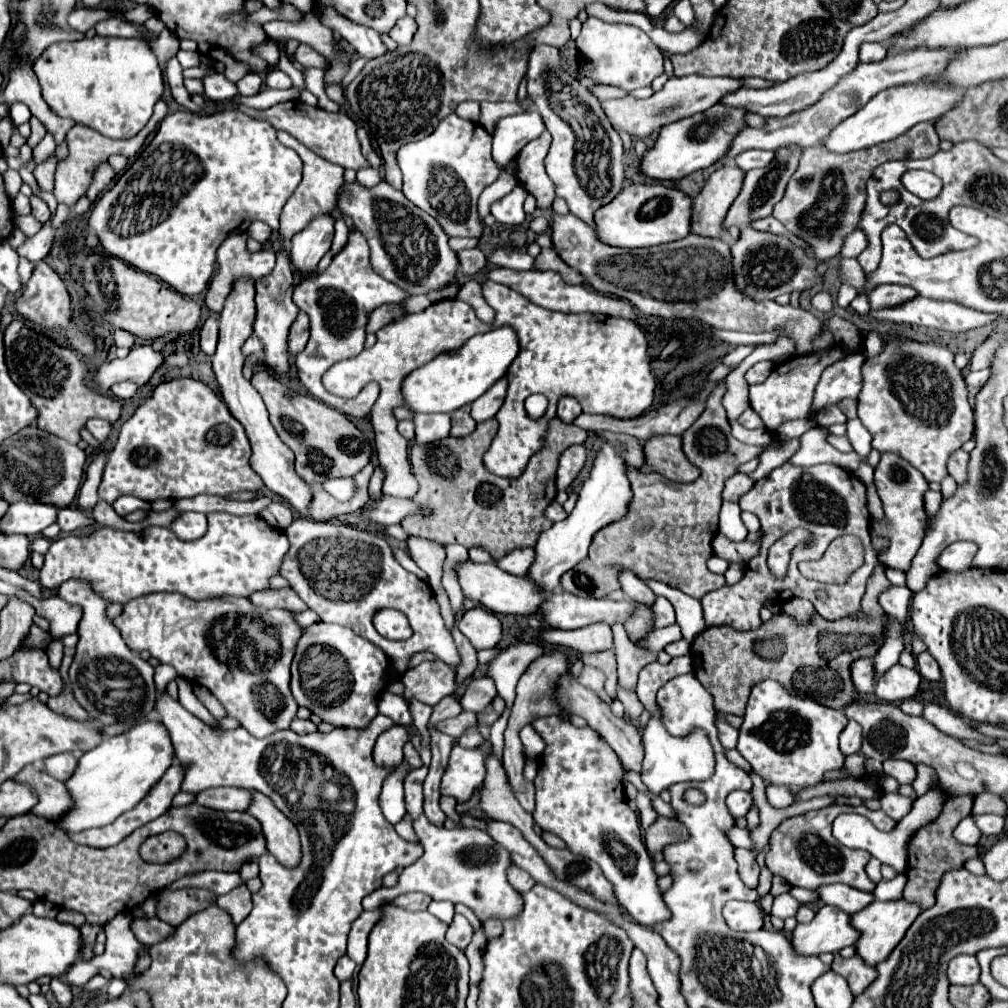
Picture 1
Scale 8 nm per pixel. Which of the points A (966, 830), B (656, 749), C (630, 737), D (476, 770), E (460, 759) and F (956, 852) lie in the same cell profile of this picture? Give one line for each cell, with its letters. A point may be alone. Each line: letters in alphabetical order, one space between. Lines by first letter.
A
B
C
D E
F

